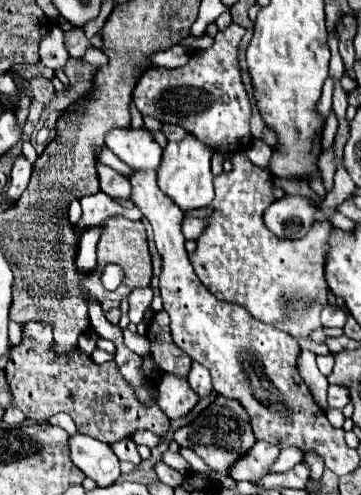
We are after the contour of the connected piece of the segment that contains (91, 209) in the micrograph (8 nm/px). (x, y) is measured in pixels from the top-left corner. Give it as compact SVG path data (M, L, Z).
M87 196L83 198L83 204L81 204L81 218L77 224L73 224L75 228L75 236L77 240L81 238L81 234L87 230L87 228L93 228L93 226L101 226L101 222L105 222L107 218L115 216L115 214L123 214L127 216L129 220L141 220L141 212L133 212L133 210L127 210L123 206L119 206L117 202L111 200L111 196Z

